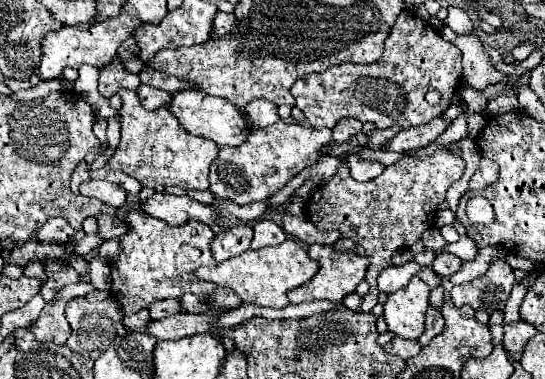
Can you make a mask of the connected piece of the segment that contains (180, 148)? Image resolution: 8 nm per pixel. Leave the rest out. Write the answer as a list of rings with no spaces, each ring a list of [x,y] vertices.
[[[124,87],[118,89],[122,97],[120,107],[120,143],[114,155],[108,159],[108,167],[114,171],[124,171],[132,175],[144,187],[166,187],[178,185],[182,189],[208,189],[208,169],[218,155],[218,147],[214,141],[206,137],[196,137],[188,133],[178,121],[174,121],[168,109],[148,111],[140,105],[136,91],[128,91]]]

